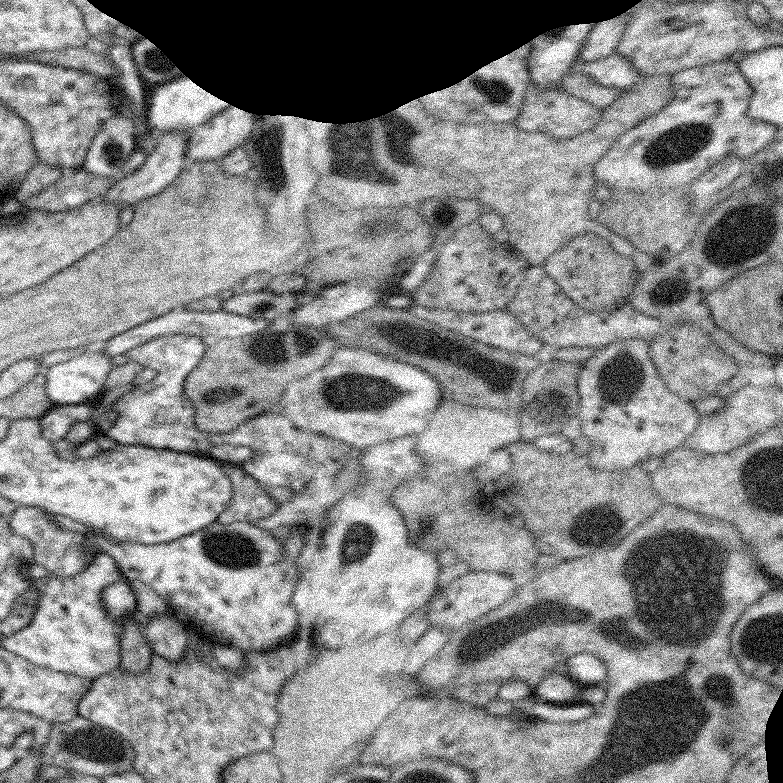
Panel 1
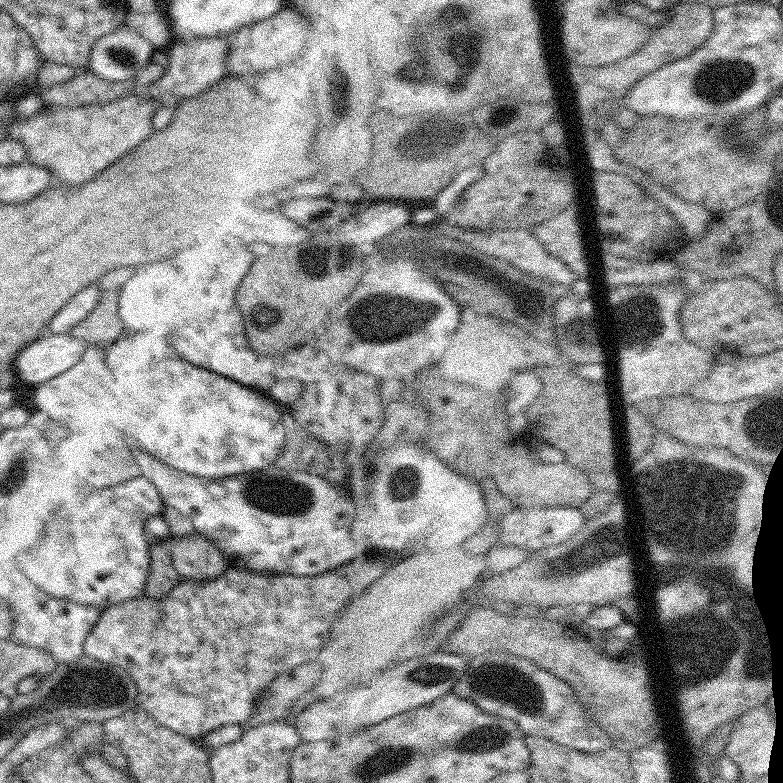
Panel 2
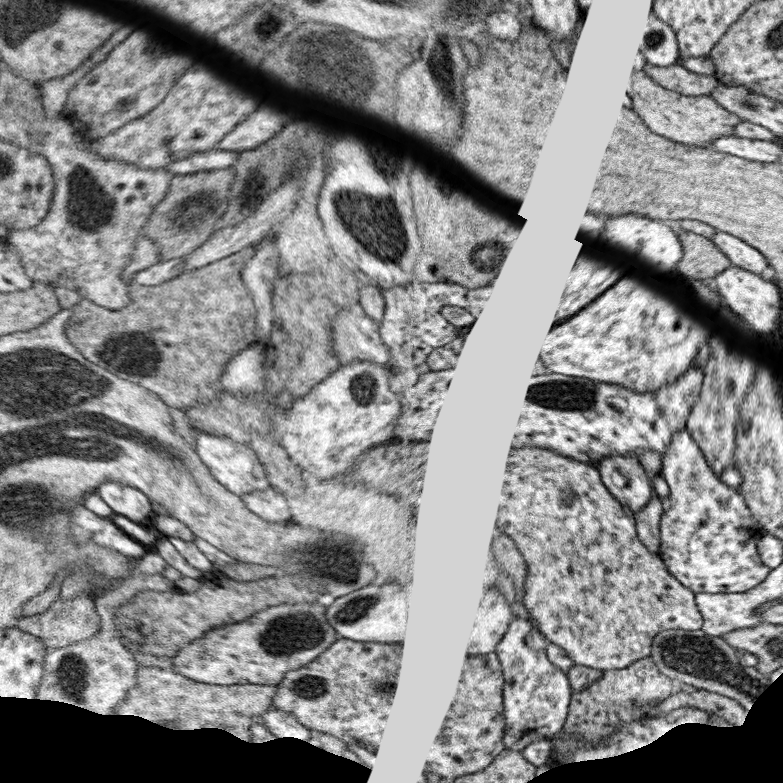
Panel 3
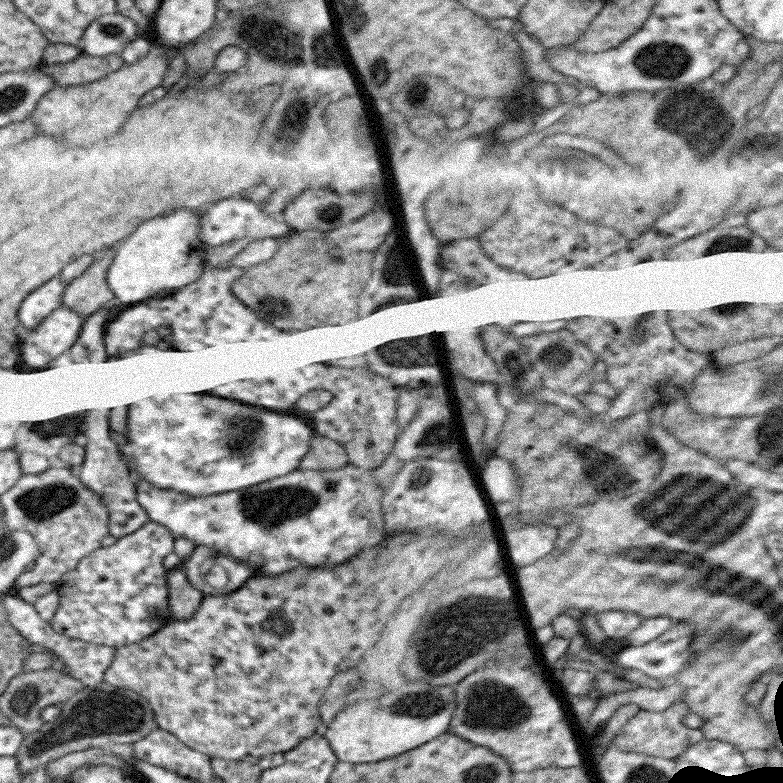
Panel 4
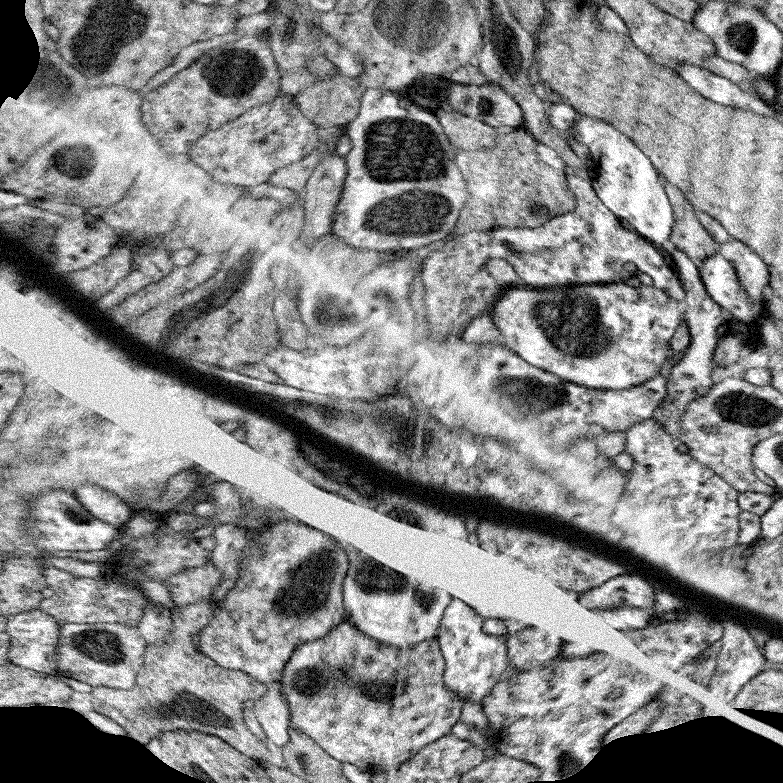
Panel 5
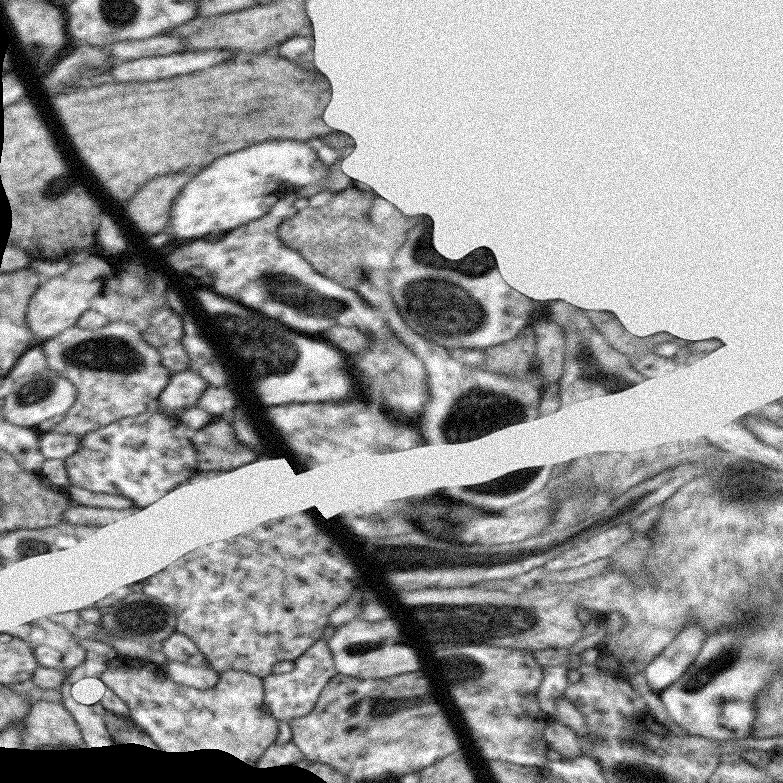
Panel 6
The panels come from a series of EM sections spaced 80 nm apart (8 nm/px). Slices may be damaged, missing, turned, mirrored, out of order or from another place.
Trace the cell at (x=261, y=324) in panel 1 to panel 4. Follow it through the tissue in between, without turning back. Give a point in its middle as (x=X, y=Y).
(x=236, y=218)

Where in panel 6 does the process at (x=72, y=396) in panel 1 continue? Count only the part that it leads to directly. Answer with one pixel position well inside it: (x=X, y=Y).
(x=233, y=191)

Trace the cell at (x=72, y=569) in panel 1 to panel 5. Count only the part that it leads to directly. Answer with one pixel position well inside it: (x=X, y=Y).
(x=690, y=379)

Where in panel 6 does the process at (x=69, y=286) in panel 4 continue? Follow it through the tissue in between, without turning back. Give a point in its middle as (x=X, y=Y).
(x=145, y=214)

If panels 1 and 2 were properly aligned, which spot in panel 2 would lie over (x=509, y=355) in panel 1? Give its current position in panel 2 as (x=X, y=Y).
(x=534, y=276)

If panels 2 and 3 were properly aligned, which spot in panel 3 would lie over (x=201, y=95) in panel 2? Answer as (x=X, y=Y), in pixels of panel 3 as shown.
(x=552, y=51)

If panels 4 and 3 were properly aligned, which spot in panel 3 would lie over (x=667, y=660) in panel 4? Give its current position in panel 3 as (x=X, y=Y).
(x=74, y=533)

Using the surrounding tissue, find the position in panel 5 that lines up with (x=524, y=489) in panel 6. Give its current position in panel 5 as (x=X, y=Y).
(x=322, y=332)

